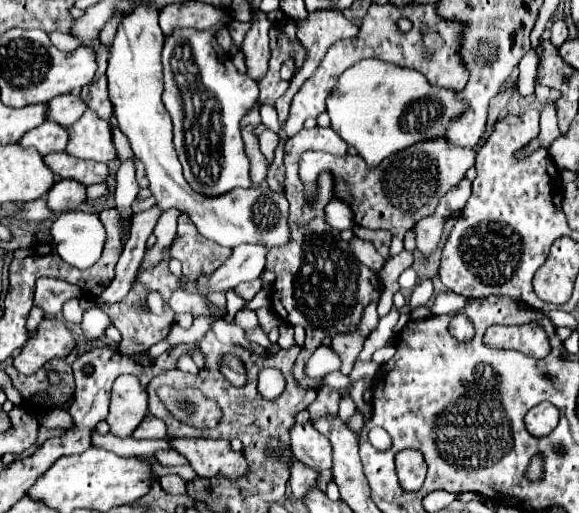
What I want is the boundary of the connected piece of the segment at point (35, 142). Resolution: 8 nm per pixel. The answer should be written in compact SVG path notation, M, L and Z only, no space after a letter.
M46 120L42 126L26 132L26 136L22 136L20 144L24 148L32 146L42 156L46 156L50 152L62 152L66 148L66 140L68 140L66 128L62 128L60 124L54 124L52 120Z

